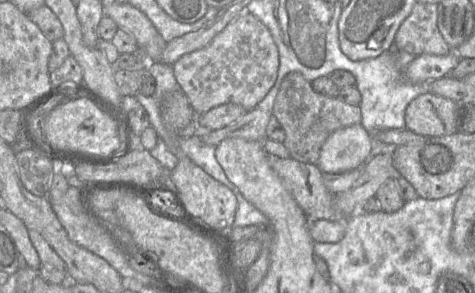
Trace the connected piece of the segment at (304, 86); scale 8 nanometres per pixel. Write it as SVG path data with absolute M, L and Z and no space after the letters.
M297 72L284 77L272 113L285 131L283 144L289 150L290 157L310 164L317 163L321 147L335 130L361 123L359 105L351 105L337 97L325 96L314 91L311 82Z

